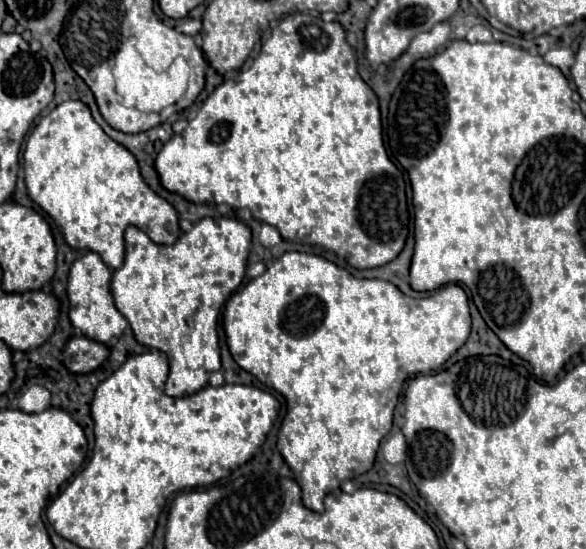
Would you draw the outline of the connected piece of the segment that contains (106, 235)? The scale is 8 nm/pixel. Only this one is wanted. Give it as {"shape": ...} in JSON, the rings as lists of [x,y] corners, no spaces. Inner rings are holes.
{"shape":[[[67,100],[53,108],[45,118],[41,118],[41,122],[33,128],[27,140],[23,158],[25,184],[29,196],[61,226],[67,244],[73,248],[93,250],[101,254],[103,262],[113,270],[117,270],[123,264],[125,256],[123,232],[127,226],[141,228],[157,244],[173,244],[181,234],[177,210],[145,184],[135,156],[131,156],[127,148],[111,140],[101,130],[101,126],[93,120],[89,106],[83,104],[81,100]]]}

